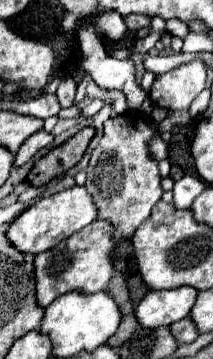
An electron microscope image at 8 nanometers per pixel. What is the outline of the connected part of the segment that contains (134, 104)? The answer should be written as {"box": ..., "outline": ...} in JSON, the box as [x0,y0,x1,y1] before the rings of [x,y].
{"box":[80,26,148,112],"outline":[[[84,26],[80,30],[80,50],[82,66],[92,74],[94,82],[100,88],[122,90],[128,100],[128,112],[140,112],[140,106],[148,94],[136,82],[134,62],[130,58],[110,58],[104,52],[100,32],[94,26]]]}

